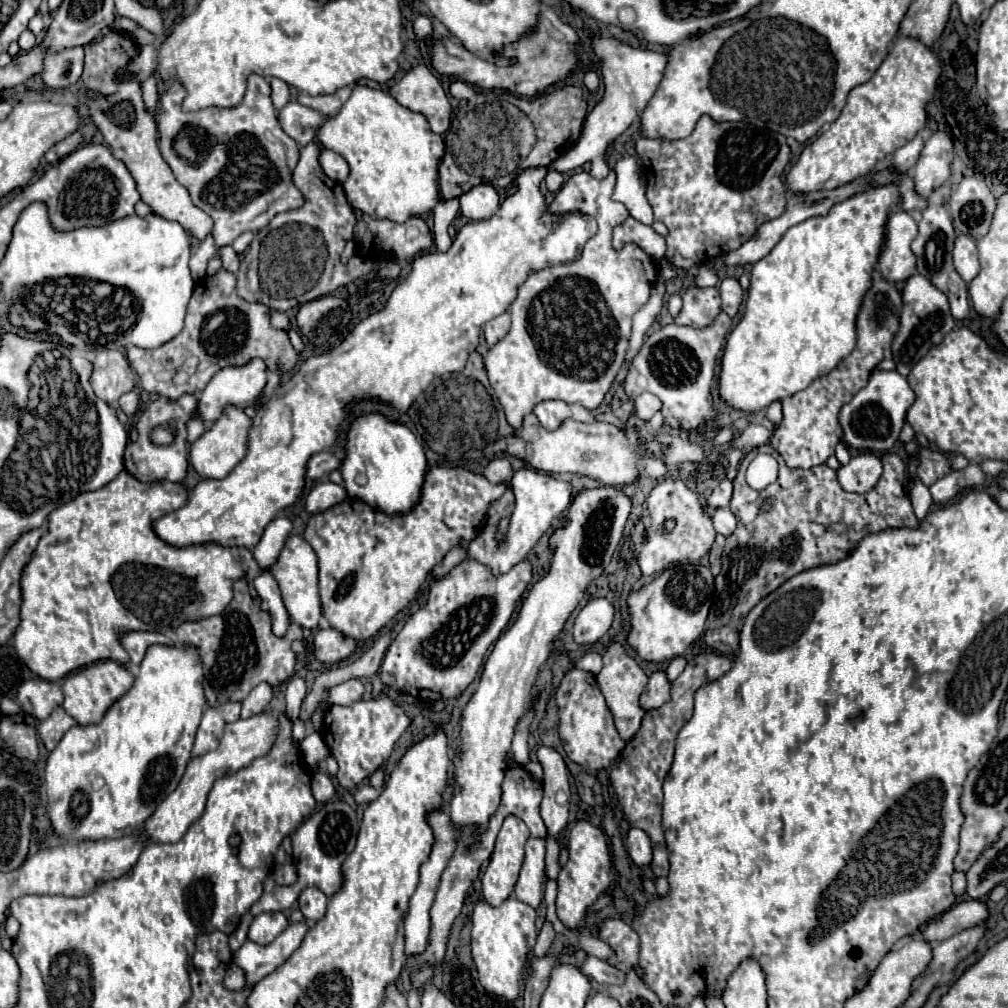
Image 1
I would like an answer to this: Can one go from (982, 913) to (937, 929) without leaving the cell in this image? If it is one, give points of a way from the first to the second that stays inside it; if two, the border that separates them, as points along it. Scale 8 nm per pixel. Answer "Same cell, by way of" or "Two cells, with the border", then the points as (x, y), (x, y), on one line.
Same cell, by way of (959, 920)

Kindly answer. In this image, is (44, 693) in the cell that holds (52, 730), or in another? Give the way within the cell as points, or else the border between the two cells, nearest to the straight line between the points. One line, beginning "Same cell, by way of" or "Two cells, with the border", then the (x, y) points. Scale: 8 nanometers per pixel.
Two cells, with the border (36, 722), (45, 720), (57, 707), (61, 707)

